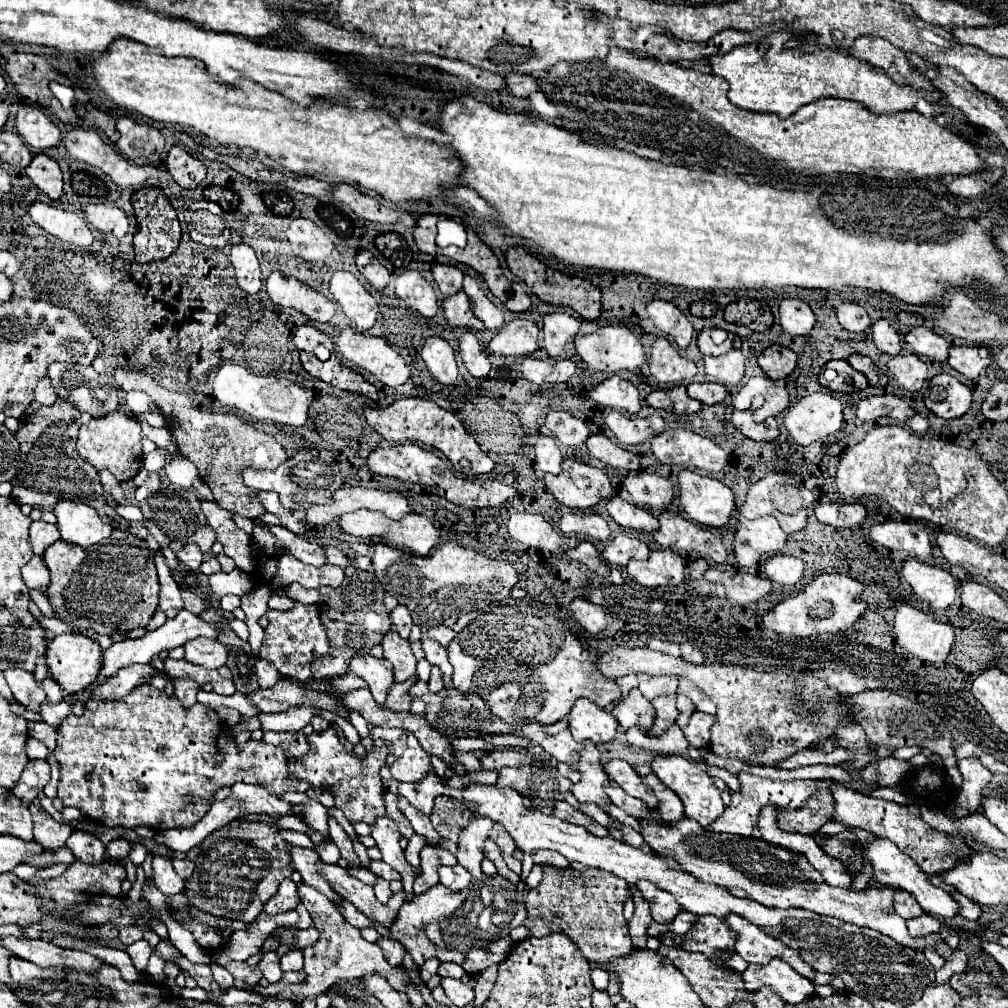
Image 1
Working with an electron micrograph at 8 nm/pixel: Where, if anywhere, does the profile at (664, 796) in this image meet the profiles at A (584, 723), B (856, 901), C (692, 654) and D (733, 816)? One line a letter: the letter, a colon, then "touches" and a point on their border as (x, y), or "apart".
A: apart
B: touches (667, 821)
C: apart
D: apart

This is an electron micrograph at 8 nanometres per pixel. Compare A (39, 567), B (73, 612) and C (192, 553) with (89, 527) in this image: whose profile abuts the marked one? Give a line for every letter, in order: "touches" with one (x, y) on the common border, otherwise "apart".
A: apart
B: touches (86, 546)
C: apart

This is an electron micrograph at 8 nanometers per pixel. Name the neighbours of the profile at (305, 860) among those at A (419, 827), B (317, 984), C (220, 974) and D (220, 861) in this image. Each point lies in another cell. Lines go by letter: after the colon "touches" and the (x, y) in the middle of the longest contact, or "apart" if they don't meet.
A: apart
B: touches (318, 891)
C: apart
D: touches (291, 858)

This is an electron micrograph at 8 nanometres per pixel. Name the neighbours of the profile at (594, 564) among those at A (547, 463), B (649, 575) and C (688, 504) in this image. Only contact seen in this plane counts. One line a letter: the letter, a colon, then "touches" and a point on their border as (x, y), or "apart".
A: apart
B: apart
C: apart

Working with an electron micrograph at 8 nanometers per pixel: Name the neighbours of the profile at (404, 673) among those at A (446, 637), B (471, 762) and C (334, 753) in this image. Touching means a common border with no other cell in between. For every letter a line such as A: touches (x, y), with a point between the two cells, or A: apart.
A: apart
B: apart
C: apart

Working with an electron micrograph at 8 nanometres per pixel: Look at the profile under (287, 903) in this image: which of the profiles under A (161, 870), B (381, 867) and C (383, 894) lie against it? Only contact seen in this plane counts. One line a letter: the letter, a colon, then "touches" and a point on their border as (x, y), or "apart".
A: apart
B: apart
C: apart

